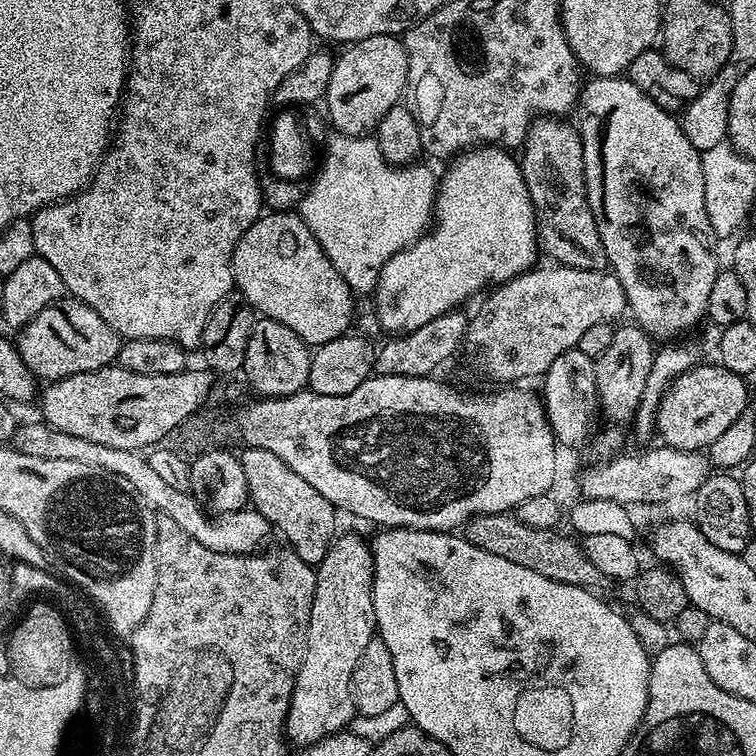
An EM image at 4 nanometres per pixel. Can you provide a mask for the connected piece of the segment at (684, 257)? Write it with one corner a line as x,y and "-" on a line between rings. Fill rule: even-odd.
623,75
598,76
588,81
581,87
578,101
578,127
580,141
584,147
584,173
586,174
586,194
588,205
596,219
598,234
602,238
602,246
606,246
606,258
608,268
622,282
622,290
626,290
628,308
633,312
635,323
639,324
649,336
660,342
668,342
673,338
683,337
696,323
705,319
708,311
708,295
710,286
714,286
714,278
718,271
716,256
712,253
712,243
717,239
714,230
710,226
710,218
706,218
706,202
704,201
704,179
702,178
702,166
700,165
701,153
690,146
690,138
680,128
680,121
673,113
668,112
662,106
658,106
634,82
630,82

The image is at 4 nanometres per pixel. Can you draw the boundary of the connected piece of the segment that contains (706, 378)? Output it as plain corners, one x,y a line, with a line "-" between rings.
701,362
695,368
686,370
686,374
677,376
664,390
656,405
654,413
654,432
661,436
663,443
678,451
699,452
709,446
726,430
743,412
749,411
748,388
745,377
726,370
718,362

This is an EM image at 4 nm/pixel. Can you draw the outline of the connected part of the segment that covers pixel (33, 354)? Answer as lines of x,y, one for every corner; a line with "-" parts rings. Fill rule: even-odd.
65,298
46,306
42,314
19,329
14,343
22,362
34,375
44,382
66,379
67,376
98,371
115,365
120,355
122,337
113,330
102,314
94,314
90,306
80,300

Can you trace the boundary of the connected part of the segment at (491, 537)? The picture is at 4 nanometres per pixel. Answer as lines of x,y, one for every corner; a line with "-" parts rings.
513,513
478,515
468,521
464,528
464,537
472,545
487,553
497,554
500,558
514,562
515,565
525,566
542,574
547,580
558,581
560,584
578,585
582,588
596,588
602,582
600,571
590,562
583,547
570,538
559,533
557,529
537,530
526,526

